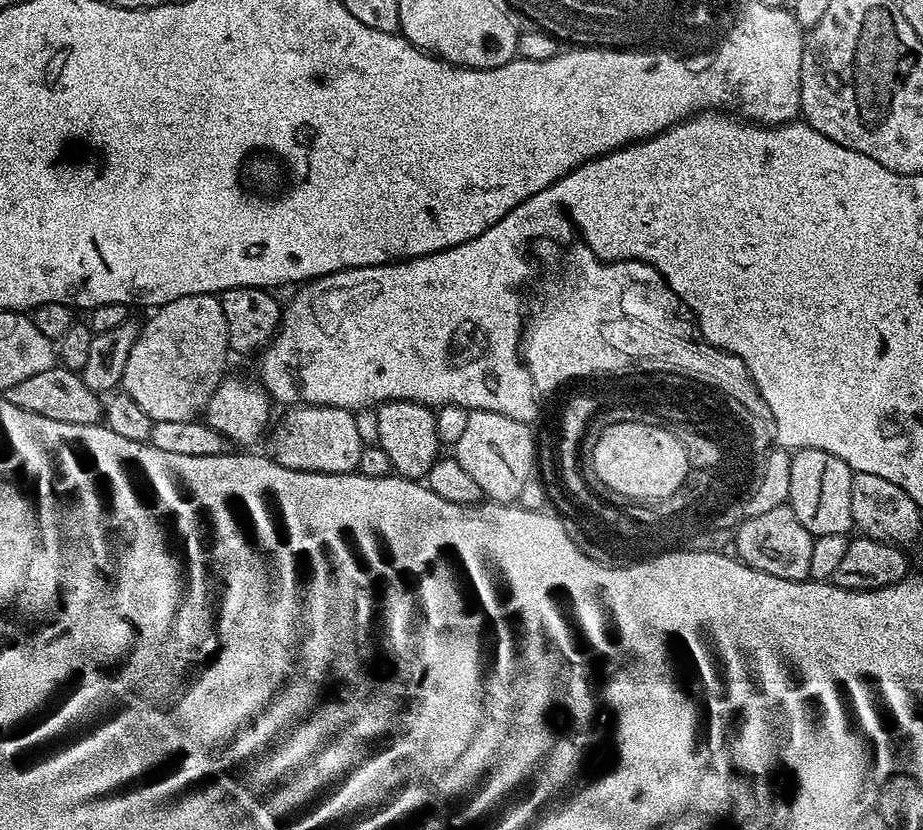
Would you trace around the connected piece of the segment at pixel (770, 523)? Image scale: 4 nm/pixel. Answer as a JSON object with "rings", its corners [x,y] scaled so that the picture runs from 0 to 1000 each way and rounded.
{"rings":[[[853,607],[830,619],[803,625],[796,637],[795,661],[801,678],[813,682],[816,689],[839,692],[841,699],[873,699],[878,695],[878,666],[882,664],[881,646],[865,629],[860,614]]]}

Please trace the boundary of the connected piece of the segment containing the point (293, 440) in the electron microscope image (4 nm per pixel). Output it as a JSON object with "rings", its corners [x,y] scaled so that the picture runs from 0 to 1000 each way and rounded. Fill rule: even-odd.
{"rings":[[[352,487],[320,488],[289,522],[287,548],[316,566],[371,570],[386,567],[394,536],[388,524],[385,500],[375,492]]]}

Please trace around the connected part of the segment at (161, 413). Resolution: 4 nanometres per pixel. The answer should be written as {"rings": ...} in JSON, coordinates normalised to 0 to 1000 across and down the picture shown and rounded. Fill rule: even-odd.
{"rings":[[[233,353],[198,355],[161,381],[141,422],[131,469],[145,480],[166,510],[213,506],[244,457],[249,430],[248,399],[237,358]]]}

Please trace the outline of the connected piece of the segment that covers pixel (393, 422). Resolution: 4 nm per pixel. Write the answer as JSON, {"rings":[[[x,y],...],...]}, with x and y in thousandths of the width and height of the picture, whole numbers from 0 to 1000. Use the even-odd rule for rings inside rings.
{"rings":[[[418,482],[407,492],[410,499],[410,539],[418,542],[428,572],[439,573],[442,578],[463,575],[466,561],[479,545],[475,528],[472,498],[462,487],[443,482]]]}

